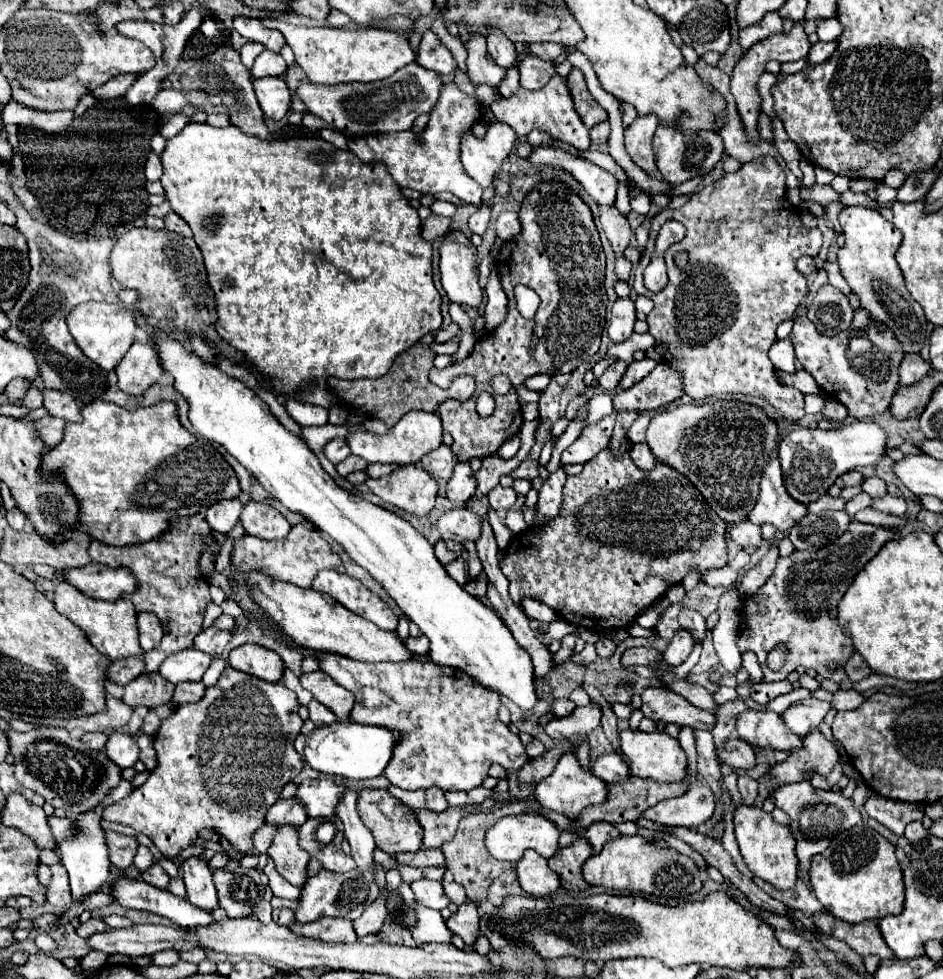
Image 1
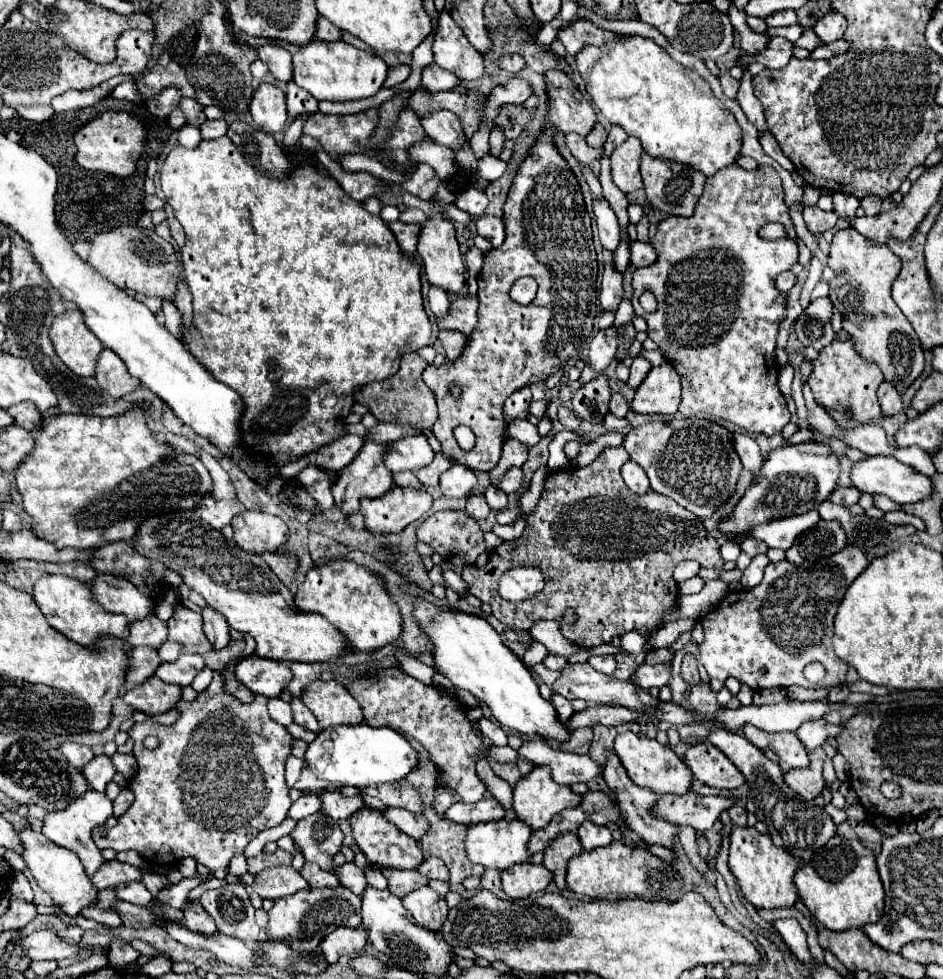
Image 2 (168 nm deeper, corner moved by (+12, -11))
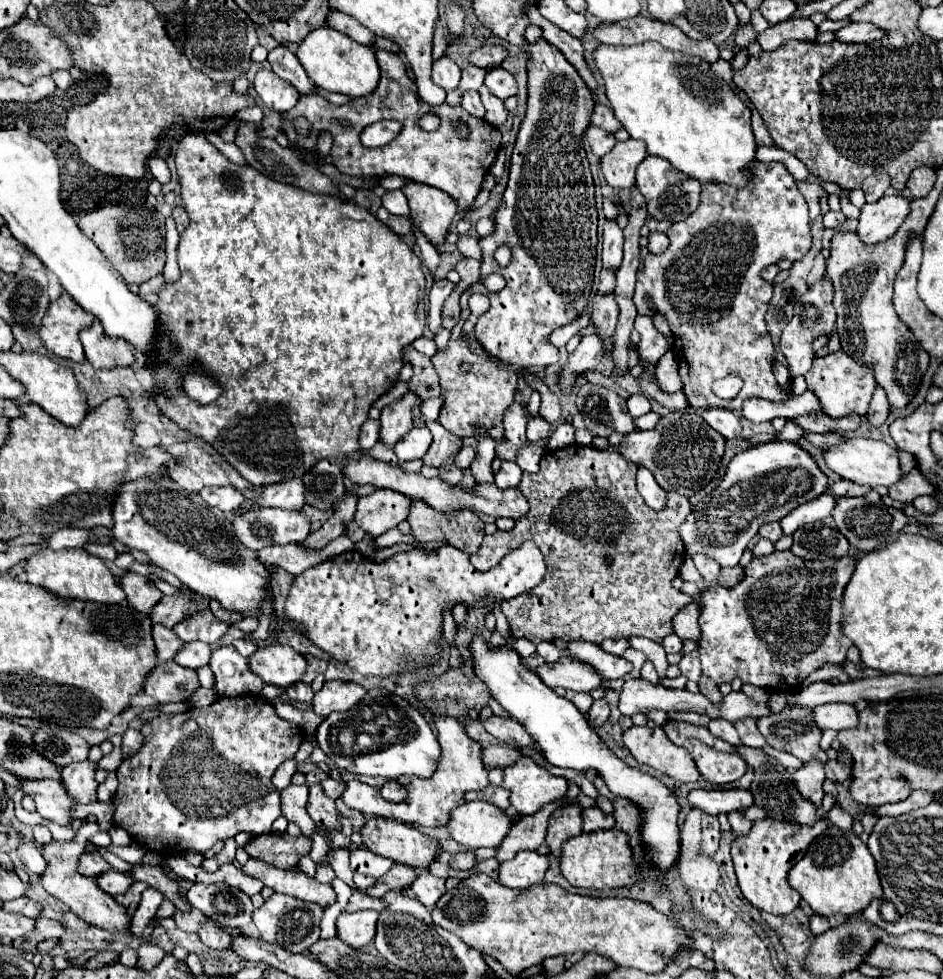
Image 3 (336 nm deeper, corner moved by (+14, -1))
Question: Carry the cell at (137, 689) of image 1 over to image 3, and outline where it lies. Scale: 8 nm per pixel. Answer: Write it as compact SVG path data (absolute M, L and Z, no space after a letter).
M176 662L158 664L144 682L144 692L160 704L182 702L198 688L198 676L190 668L182 668Z

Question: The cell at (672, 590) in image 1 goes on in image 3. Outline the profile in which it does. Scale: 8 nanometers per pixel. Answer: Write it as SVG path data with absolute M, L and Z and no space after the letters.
M702 674L700 680L698 680L698 686L700 686L700 692L702 692L706 698L710 698L712 702L720 702L722 694L720 694L718 684L716 684L714 680L710 680L710 678L706 678L706 676Z

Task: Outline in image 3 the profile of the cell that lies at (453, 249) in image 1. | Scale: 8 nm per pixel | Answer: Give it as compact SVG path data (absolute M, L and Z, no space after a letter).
M408 182L402 190L410 204L410 218L436 248L446 244L448 228L458 206L452 196L428 184Z

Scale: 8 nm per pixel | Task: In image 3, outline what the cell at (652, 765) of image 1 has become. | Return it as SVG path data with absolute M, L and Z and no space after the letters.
M630 726L622 734L622 742L636 762L652 766L676 782L688 784L700 780L692 756L674 746L660 726Z

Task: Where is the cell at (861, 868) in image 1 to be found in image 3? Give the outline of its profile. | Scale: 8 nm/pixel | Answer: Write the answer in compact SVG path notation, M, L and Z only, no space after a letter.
M828 826L822 836L814 838L804 858L790 870L788 882L820 916L842 914L846 918L862 912L872 900L882 898L882 886L876 862L868 846L854 834Z

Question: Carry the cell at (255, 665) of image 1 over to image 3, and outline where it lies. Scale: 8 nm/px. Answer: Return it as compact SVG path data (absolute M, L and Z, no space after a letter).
M270 644L270 646L260 646L248 658L248 668L266 684L286 688L302 678L306 670L306 660L290 646Z

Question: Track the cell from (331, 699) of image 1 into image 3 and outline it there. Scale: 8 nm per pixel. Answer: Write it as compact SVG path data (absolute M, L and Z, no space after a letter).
M328 680L324 682L322 690L314 694L312 710L326 718L330 712L346 712L356 706L364 698L366 690L354 682L340 682Z

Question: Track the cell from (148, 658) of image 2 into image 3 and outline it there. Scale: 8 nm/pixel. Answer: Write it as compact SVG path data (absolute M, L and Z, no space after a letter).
M154 626L152 638L154 638L154 646L156 646L156 658L160 664L172 660L176 650L182 648L182 644L184 644L182 640L176 638L176 634L170 628L164 628L164 626Z

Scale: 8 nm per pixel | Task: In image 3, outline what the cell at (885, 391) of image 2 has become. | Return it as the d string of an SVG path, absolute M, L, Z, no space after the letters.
M876 386L876 392L872 396L872 402L870 402L870 410L868 410L868 420L872 426L880 426L886 422L888 418L888 412L890 412L890 402L886 398L886 392Z

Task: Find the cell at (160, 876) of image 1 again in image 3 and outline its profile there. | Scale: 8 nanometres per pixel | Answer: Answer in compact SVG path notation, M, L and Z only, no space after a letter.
M110 870L110 872L102 874L102 876L98 876L98 886L104 892L116 896L116 894L124 894L132 886L132 878L128 878L124 872Z

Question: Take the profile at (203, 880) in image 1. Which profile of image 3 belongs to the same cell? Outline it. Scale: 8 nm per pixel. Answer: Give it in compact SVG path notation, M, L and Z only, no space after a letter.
M206 920L200 924L200 930L198 930L198 936L200 940L210 946L210 948L216 948L216 950L228 950L230 948L230 942L232 942L232 936L228 932L224 932L216 922L212 920Z

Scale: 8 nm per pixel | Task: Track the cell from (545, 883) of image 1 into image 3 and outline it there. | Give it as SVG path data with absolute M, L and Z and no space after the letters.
M518 852L512 860L500 864L500 884L508 888L528 888L544 882L548 856L538 852Z

